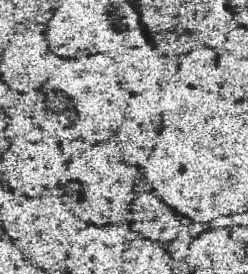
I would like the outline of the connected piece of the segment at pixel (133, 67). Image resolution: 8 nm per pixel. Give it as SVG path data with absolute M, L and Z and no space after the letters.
M150 45L131 47L120 57L122 85L128 93L144 93L164 77L164 55Z

